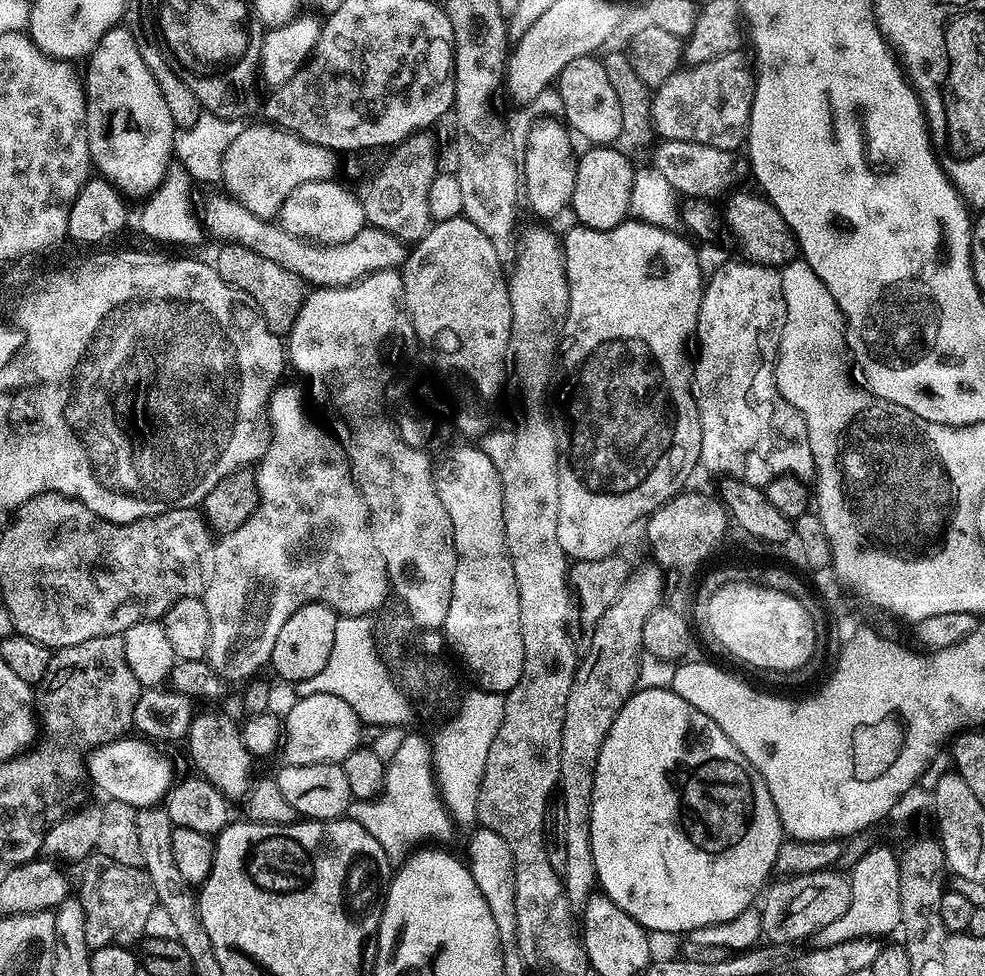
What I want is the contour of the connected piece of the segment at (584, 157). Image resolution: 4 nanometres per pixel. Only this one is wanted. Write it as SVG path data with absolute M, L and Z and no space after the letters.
M592 146L589 152L579 153L576 177L570 203L570 212L576 215L575 223L594 230L610 230L629 219L631 206L633 162L616 146Z

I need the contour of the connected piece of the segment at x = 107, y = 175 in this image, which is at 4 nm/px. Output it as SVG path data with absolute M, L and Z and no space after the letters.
M117 26L110 29L98 42L91 56L87 57L88 73L82 76L86 106L86 123L88 123L88 145L92 162L103 179L109 181L113 188L125 197L140 196L147 198L156 191L156 187L168 173L168 165L173 163L173 140L178 131L175 122L170 118L170 109L166 106L166 98L162 98L162 90L158 90L158 82L154 82L154 74L146 70L146 62L142 62L142 54L138 54L138 42L128 29Z

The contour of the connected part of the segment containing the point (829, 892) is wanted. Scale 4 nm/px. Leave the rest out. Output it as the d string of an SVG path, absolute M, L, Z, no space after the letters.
M836 870L802 874L779 882L781 884L773 883L763 893L758 904L762 933L771 943L788 946L792 944L791 940L807 941L818 930L830 926L830 922L842 918L842 914L846 914L850 906L852 885L849 877L839 876Z

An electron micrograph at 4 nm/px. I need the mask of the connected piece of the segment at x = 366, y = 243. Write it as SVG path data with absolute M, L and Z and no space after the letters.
M221 194L217 200L209 202L208 209L202 212L202 224L207 235L209 232L210 235L217 236L224 244L246 246L254 250L254 254L262 254L262 258L278 262L282 270L298 274L305 285L316 288L347 288L349 284L364 279L369 272L399 269L406 259L405 245L397 236L391 236L381 228L366 226L345 244L314 244L290 234L279 223L250 214L246 206L227 194Z

